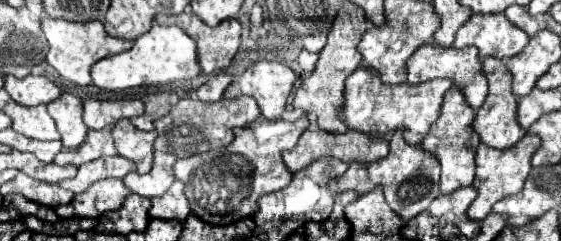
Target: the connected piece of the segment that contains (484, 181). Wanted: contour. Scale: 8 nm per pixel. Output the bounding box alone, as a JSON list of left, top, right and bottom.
[469,134,541,220]

